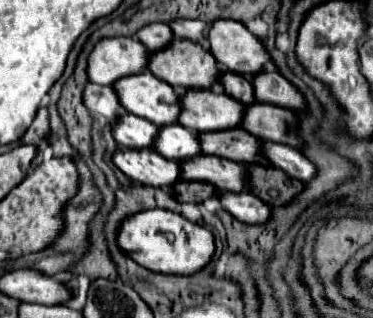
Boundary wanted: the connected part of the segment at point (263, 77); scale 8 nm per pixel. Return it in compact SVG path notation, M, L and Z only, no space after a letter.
M277 71L255 73L255 77L251 77L251 85L255 89L257 101L273 103L273 105L287 107L287 109L303 109L305 107L303 95Z

